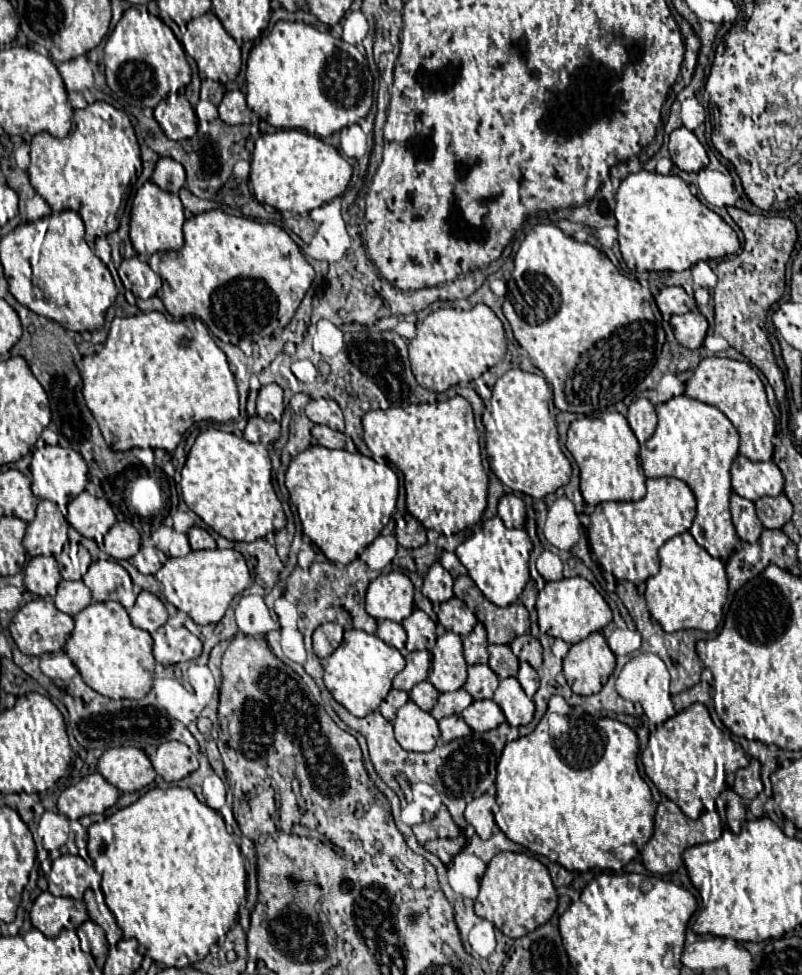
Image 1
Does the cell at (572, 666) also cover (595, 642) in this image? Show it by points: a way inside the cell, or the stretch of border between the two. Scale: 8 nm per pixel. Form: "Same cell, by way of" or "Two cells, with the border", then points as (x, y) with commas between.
Same cell, by way of (593, 660)

